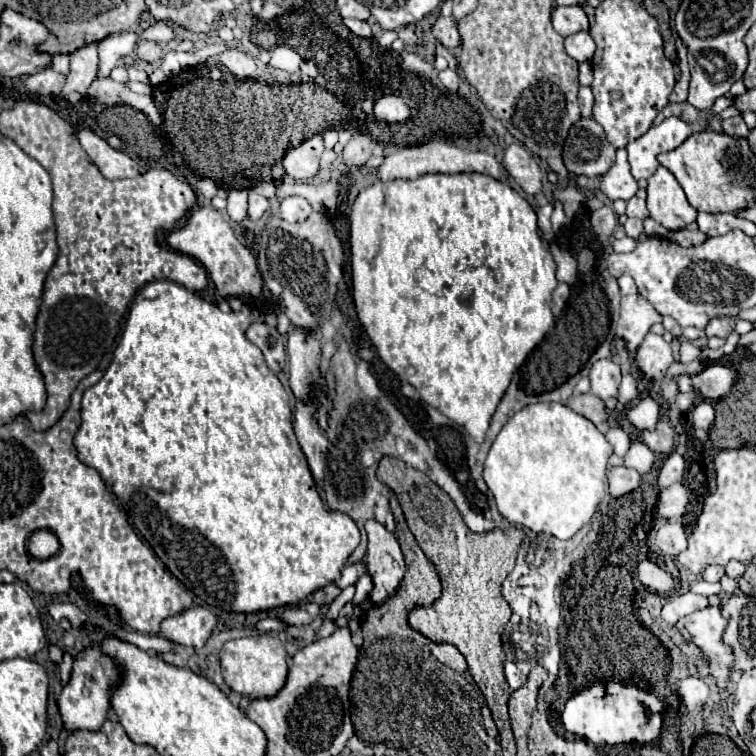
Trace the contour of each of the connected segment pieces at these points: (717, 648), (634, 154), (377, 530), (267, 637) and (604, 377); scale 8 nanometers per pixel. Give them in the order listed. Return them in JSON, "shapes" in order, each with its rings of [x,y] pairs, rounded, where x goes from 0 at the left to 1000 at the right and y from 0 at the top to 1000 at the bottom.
{"shapes":[[[[937,802],[931,807],[926,807],[926,810],[918,810],[913,815],[905,815],[894,825],[894,831],[899,833],[899,839],[910,849],[915,849],[915,852],[921,852],[926,857],[926,870],[921,870],[921,876],[918,876],[921,878],[921,886],[923,886],[923,894],[926,897],[942,894],[947,899],[950,915],[958,915],[963,910],[963,902],[966,902],[966,894],[968,894],[968,881],[971,881],[971,873],[974,873],[968,857],[955,849],[955,841],[960,836],[960,828],[963,828],[963,823],[955,817],[952,807],[944,804],[944,802]]],[[[881,156],[876,164],[862,167],[852,180],[828,193],[836,233],[841,238],[860,235],[870,222],[868,206],[897,196],[913,177],[913,164],[899,156]]],[[[487,688],[484,704],[487,704],[484,751],[495,772],[492,783],[487,786],[487,794],[492,796],[492,802],[503,802],[529,775],[537,749],[524,709],[516,706],[503,690]]],[[[344,839],[344,841],[331,841],[331,844],[317,844],[317,847],[304,847],[294,854],[291,862],[294,873],[294,892],[299,905],[328,923],[354,923],[365,918],[381,892],[381,865],[370,844],[360,839]]],[[[791,476],[780,489],[780,508],[786,524],[796,529],[817,526],[820,484],[812,476]]]]}

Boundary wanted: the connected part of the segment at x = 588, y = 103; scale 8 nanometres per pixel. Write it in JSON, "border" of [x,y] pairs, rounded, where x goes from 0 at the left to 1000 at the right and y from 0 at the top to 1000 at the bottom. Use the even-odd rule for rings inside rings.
{"border":[[[767,116],[765,122],[765,132],[767,132],[767,146],[772,156],[783,156],[783,143],[786,143],[786,127],[780,116]]]}

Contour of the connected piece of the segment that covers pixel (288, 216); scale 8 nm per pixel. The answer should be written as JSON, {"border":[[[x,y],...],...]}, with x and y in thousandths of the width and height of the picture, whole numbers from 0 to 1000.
{"border":[[[384,259],[370,270],[370,286],[381,294],[399,294],[413,283],[413,272],[399,259]]]}

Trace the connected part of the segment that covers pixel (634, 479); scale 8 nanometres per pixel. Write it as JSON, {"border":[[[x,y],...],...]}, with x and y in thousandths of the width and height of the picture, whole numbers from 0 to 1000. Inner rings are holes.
{"border":[[[815,616],[804,624],[804,643],[810,659],[823,659],[847,643],[847,627],[828,616]]]}

